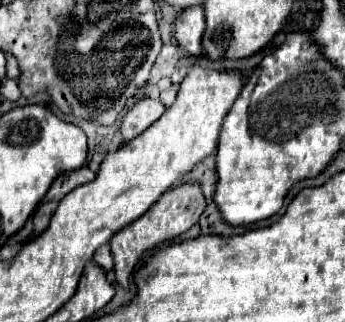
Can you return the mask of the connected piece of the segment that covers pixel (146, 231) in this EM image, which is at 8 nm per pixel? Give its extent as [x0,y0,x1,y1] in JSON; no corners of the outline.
[111,182,205,290]

